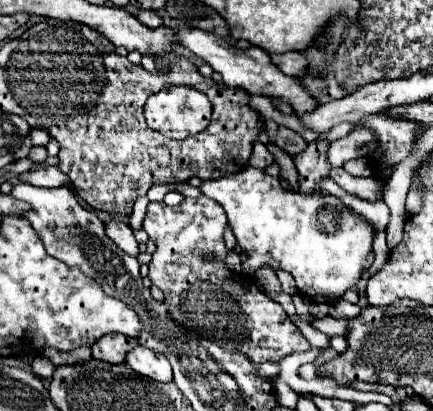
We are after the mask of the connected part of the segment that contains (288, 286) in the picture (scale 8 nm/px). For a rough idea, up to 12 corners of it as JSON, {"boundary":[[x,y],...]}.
{"boundary":[[277,270],[283,292],[297,292],[293,276]]}

